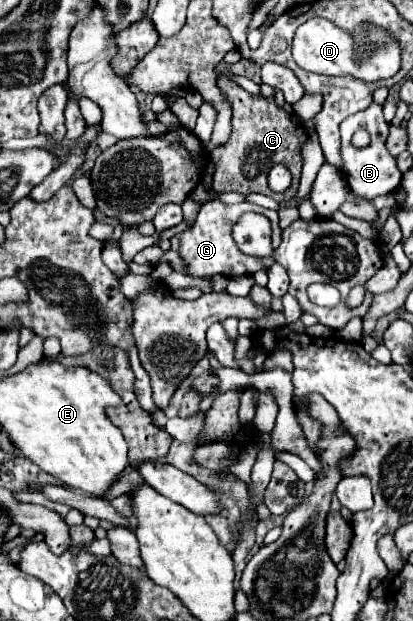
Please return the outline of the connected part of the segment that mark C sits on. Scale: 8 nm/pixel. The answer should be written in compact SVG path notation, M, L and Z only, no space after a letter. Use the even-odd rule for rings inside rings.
M225 72L217 76L217 88L225 94L225 98L231 104L233 132L225 144L211 150L211 160L215 164L213 188L219 192L241 192L241 194L259 192L259 194L271 196L277 202L293 198L297 194L299 178L301 178L301 144L307 138L307 132L305 132L301 120L297 116L287 116L287 112L283 108L279 108L273 98L261 100L261 98L245 92ZM277 162L287 164L287 168L293 174L291 186L281 194L271 192L267 186L267 172Z

